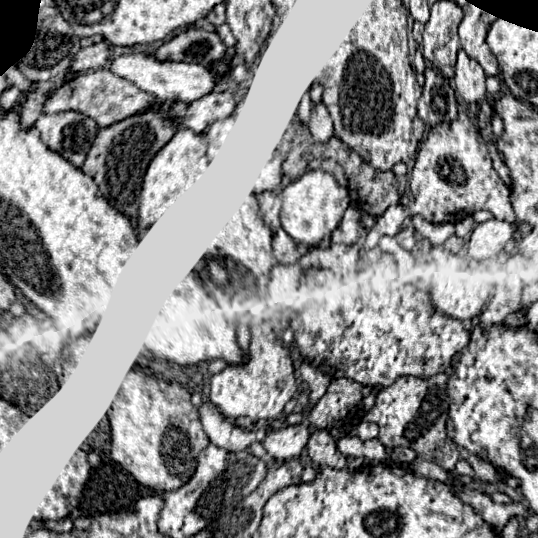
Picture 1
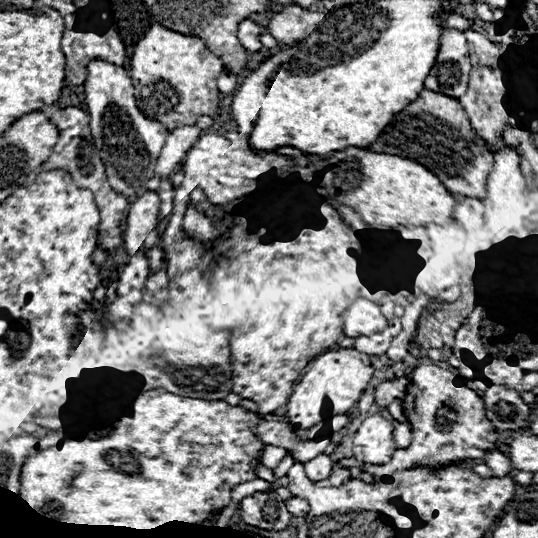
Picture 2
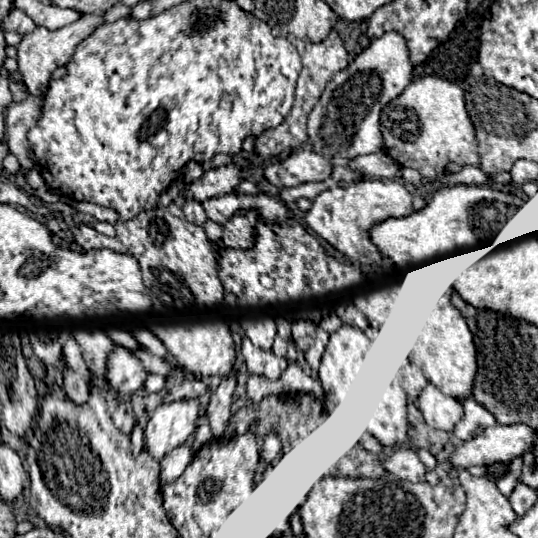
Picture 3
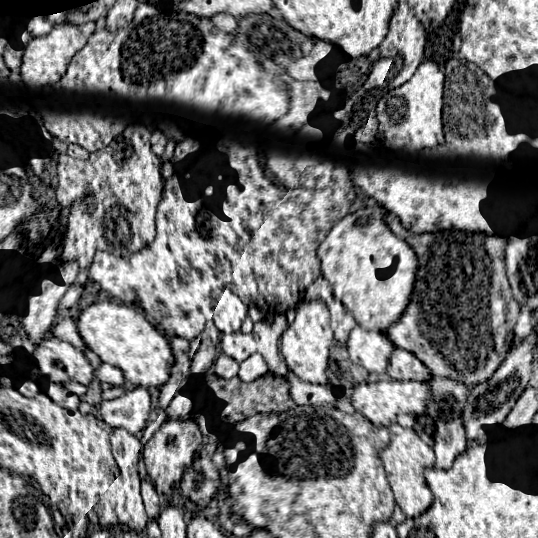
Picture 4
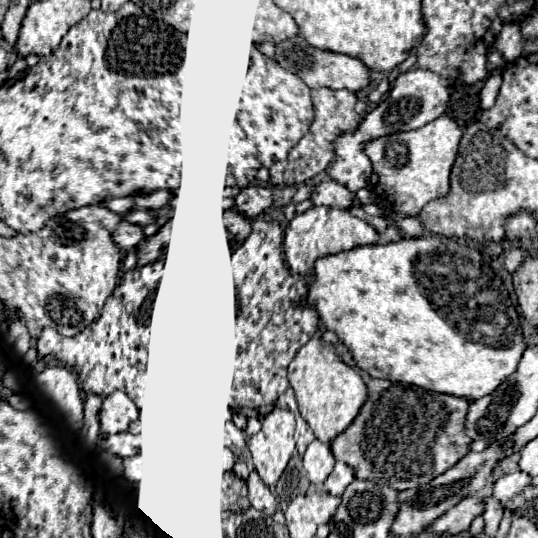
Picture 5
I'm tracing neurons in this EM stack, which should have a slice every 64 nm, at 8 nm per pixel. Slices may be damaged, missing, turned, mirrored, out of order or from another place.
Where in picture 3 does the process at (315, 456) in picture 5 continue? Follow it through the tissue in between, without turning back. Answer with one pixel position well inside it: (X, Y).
(443, 413)

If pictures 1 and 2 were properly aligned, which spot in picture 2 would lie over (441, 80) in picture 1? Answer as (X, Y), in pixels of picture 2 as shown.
(531, 420)

